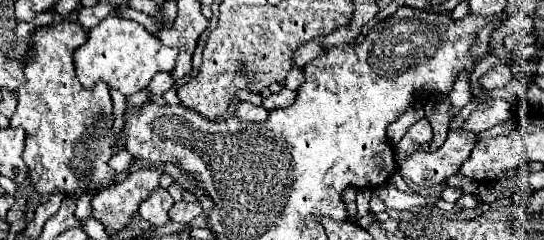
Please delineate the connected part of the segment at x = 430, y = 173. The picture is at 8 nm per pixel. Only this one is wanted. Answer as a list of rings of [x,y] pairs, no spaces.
[[[466,128],[450,130],[442,148],[436,152],[418,150],[398,164],[398,174],[412,180],[418,186],[442,184],[448,176],[456,174],[468,160],[470,152],[478,144],[478,134],[466,132]]]

